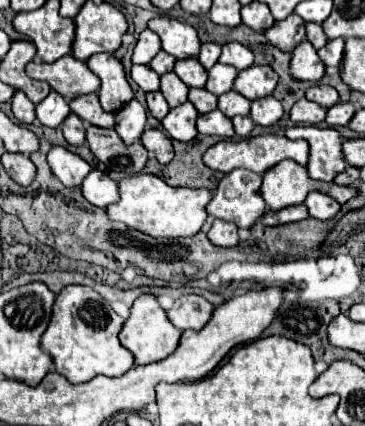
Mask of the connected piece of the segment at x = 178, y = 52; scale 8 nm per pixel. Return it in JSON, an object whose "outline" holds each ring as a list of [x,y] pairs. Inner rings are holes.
{"outline":[[[155,17],[149,21],[149,29],[161,37],[163,49],[169,55],[177,59],[189,59],[199,55],[201,41],[191,25],[169,17]]]}

